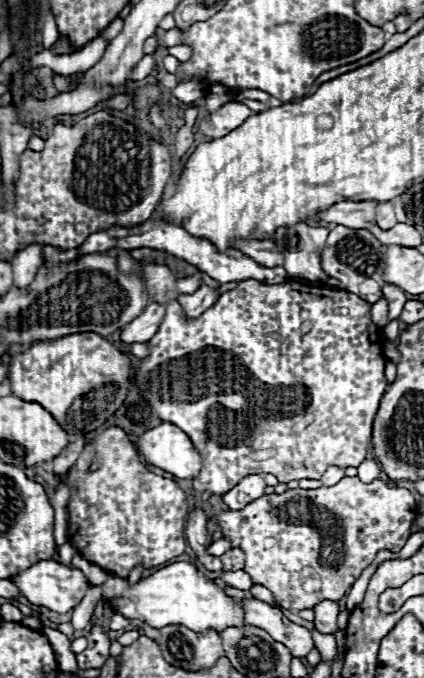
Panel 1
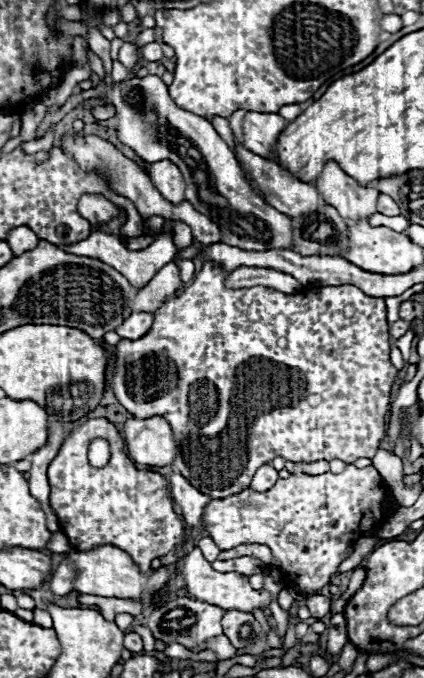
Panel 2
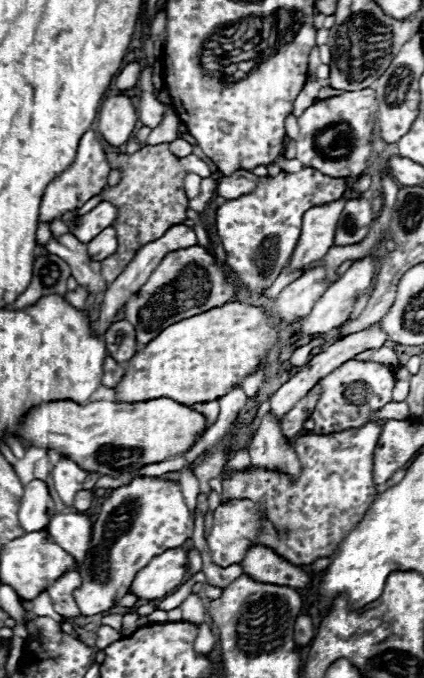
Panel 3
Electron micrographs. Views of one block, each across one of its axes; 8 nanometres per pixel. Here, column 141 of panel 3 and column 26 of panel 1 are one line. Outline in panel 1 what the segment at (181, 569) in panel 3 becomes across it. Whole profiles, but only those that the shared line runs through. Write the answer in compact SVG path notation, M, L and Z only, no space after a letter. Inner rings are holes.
M40 560L38 564L30 566L28 570L24 570L22 574L18 574L14 578L16 586L22 590L22 594L28 598L30 604L34 606L46 606L58 614L66 614L70 612L74 606L80 604L80 600L84 598L86 590L88 590L88 578L70 566L62 566L54 560Z

